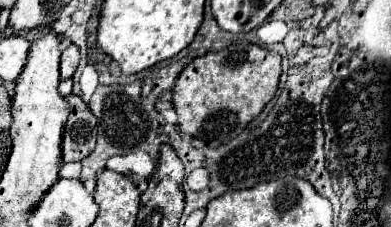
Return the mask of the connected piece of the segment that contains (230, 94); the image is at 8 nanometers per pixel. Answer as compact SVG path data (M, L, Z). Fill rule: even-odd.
M243 41L219 51L207 51L181 71L171 89L177 129L183 135L191 135L205 143L227 143L235 139L271 101L277 91L279 77L279 53L255 43Z

